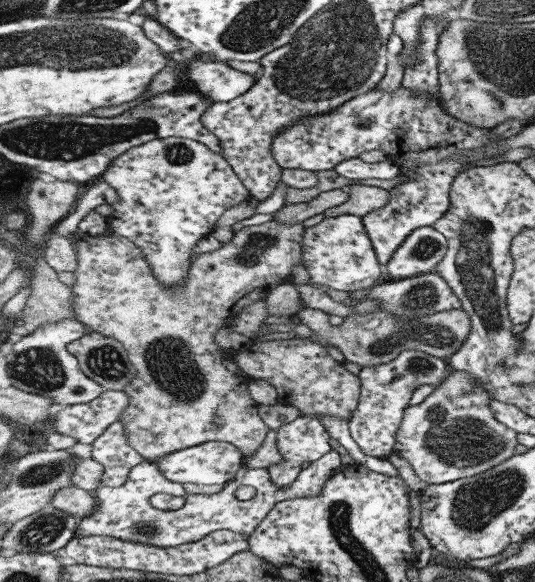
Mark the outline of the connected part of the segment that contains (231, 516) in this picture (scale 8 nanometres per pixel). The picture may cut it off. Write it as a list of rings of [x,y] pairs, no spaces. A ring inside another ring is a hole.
[[[331,450],[318,461],[313,461],[307,469],[300,471],[293,483],[280,488],[274,484],[268,469],[249,469],[249,467],[241,467],[235,477],[224,484],[223,489],[213,494],[190,494],[185,498],[183,506],[177,510],[159,510],[149,503],[149,498],[155,493],[168,493],[176,496],[185,495],[183,484],[169,481],[163,477],[161,470],[157,468],[157,463],[145,460],[139,465],[135,465],[127,476],[127,479],[120,486],[99,486],[92,492],[96,497],[96,508],[92,514],[81,518],[78,521],[77,529],[75,529],[75,538],[83,538],[87,536],[111,536],[119,540],[127,540],[129,542],[149,543],[157,547],[175,547],[189,542],[197,542],[203,540],[209,533],[218,530],[229,530],[239,535],[252,534],[259,522],[273,509],[273,506],[280,501],[286,499],[297,499],[298,497],[317,497],[323,491],[326,481],[335,474],[335,470],[341,466],[341,452]],[[240,485],[248,485],[256,489],[255,495],[248,500],[240,500],[236,498],[236,491]]]

